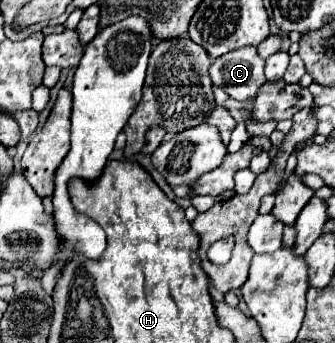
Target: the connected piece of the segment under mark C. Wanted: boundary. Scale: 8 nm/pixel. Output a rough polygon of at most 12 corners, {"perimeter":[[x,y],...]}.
{"perimeter":[[235,48],[211,64],[213,86],[251,100],[265,84],[257,48]]}

